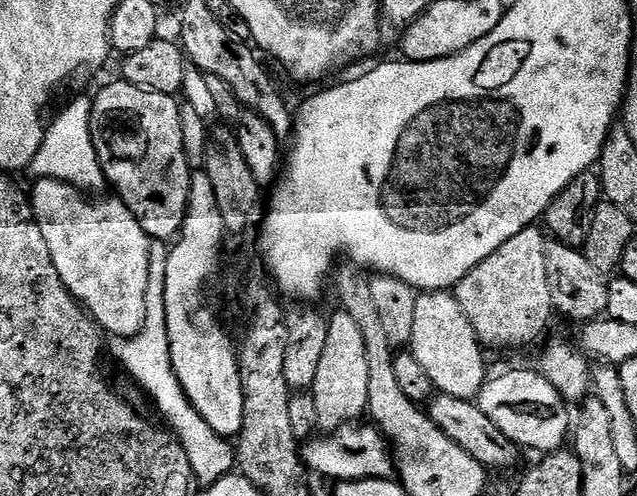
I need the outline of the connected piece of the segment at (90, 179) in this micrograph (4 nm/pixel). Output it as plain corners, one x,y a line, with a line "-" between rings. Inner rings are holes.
88,95
78,96
58,117
54,125
45,129
42,137
42,145
36,154
32,165
35,177
48,180
63,180
79,190
89,190
98,194
103,187
107,187
108,181
96,154
96,146
92,142
90,133
90,115
92,114
93,99
-
86,188
91,188
86,189
-
94,191
94,192
93,192

